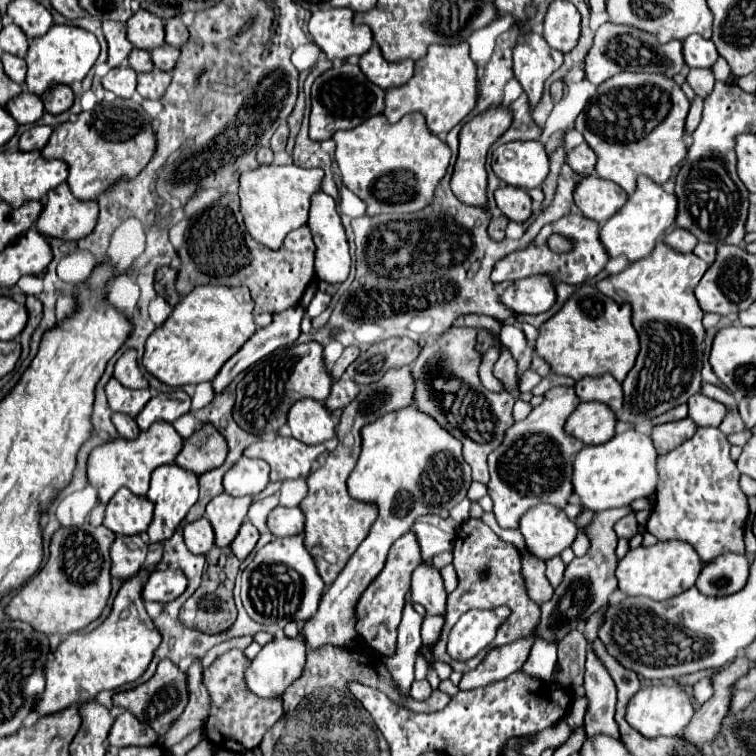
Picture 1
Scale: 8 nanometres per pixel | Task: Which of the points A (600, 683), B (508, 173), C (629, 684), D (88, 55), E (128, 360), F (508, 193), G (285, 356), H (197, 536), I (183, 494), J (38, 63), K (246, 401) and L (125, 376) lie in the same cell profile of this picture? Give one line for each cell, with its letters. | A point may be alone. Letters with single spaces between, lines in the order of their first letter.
A
B
C
D J
E L
F
G K
H
I

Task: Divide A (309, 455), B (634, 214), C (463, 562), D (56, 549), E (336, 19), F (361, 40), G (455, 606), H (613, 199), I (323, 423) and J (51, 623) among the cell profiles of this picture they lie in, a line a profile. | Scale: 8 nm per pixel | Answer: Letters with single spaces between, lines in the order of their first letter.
A
B
C G
D J
E F
H
I

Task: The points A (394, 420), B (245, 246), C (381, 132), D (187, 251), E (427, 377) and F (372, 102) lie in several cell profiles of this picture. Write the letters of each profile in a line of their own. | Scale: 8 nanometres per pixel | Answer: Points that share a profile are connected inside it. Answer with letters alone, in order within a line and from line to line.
A
B D
C
E
F

